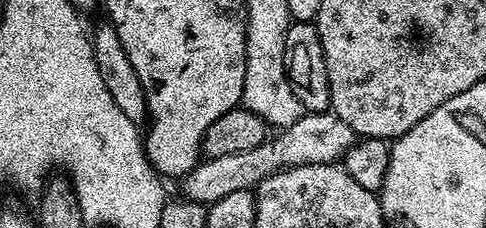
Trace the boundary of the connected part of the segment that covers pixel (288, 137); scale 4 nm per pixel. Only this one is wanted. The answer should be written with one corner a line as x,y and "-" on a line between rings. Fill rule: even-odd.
307,113
295,121
295,125
278,130
271,141
263,142
255,149
247,149
247,153
231,153
231,157
215,157
198,162
180,180
180,194
192,203
208,205
227,197
227,193
256,188
269,175
283,171
286,167
337,163
354,143
353,130
339,116
332,113

